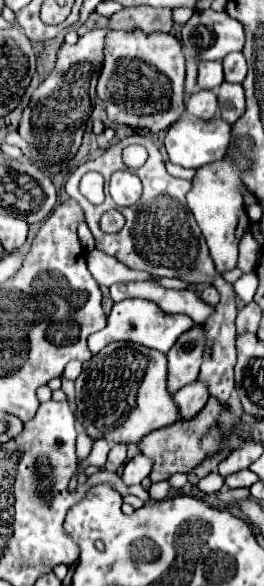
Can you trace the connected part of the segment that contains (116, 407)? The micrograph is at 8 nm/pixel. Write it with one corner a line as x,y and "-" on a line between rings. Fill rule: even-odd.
119,341
103,347
83,363
83,371
75,381
75,419
93,441
105,439
111,443
139,443
151,431
163,429
179,417
179,409
167,393
167,357
163,353
137,343

